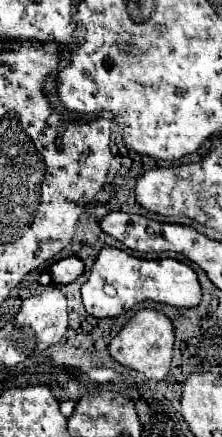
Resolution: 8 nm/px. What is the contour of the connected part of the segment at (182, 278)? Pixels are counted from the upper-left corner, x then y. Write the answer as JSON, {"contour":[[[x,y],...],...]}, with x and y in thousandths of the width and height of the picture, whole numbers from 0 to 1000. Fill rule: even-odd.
{"contour":[[[477,563],[450,572],[405,636],[369,654],[369,691],[405,723],[477,728],[477,723],[541,723],[586,709],[613,691],[694,686],[730,696],[766,696],[793,705],[874,705],[901,691],[901,650],[883,622],[793,590],[730,590],[730,595],[649,595],[568,581],[541,568]],[[468,650],[505,650],[523,659],[523,677],[495,682],[459,668]]]}

